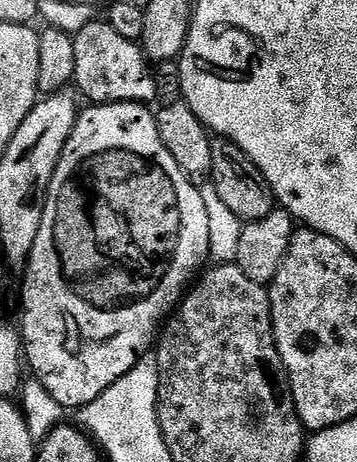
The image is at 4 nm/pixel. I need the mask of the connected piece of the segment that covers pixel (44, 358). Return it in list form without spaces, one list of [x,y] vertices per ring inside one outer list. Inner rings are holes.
[[[134,100],[118,102],[99,102],[80,111],[75,118],[75,125],[65,142],[65,150],[55,167],[51,179],[51,188],[47,192],[47,205],[43,211],[41,233],[49,234],[55,228],[55,252],[59,256],[39,256],[33,254],[27,260],[23,276],[23,324],[21,323],[21,343],[26,367],[34,379],[39,380],[56,399],[64,410],[82,410],[92,404],[117,378],[129,374],[133,366],[156,347],[161,325],[175,311],[180,300],[188,291],[189,285],[200,275],[201,269],[208,263],[211,247],[209,246],[209,214],[205,202],[201,198],[199,188],[173,162],[173,154],[165,150],[165,142],[161,142],[156,113],[150,112],[148,105]]]

